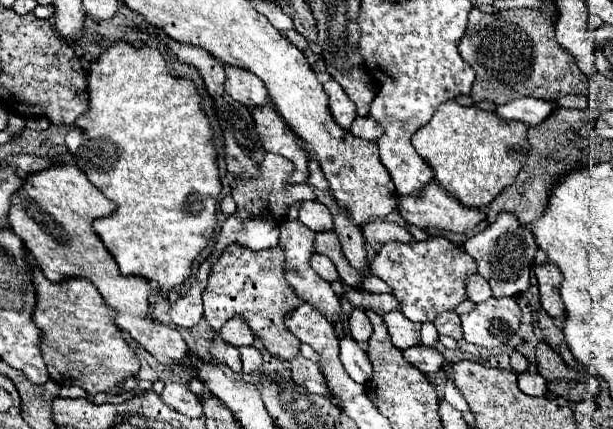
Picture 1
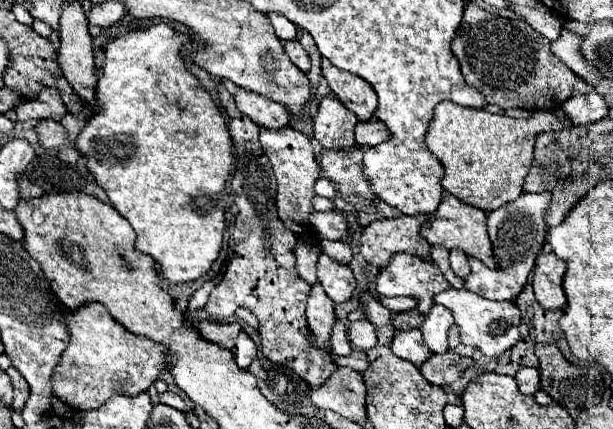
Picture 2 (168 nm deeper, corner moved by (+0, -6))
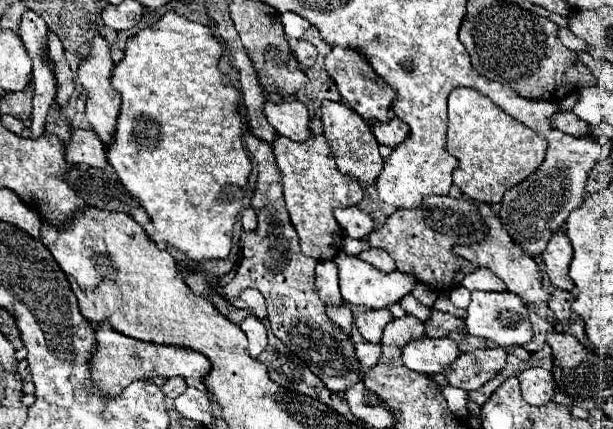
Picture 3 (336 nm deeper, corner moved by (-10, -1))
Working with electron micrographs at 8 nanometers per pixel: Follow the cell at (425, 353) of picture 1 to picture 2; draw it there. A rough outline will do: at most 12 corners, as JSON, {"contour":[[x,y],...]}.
{"contour":[[455,351],[431,355],[419,371],[433,385],[451,385],[463,375]]}

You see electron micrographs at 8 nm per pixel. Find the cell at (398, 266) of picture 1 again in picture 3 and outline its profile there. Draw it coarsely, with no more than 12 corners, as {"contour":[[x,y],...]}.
{"contour":[[343,250],[333,258],[345,304],[379,310],[417,284]]}

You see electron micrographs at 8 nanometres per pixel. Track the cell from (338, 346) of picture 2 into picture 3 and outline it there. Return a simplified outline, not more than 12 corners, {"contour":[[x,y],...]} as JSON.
{"contour":[[327,306],[329,318],[351,336],[353,312],[349,306]]}

